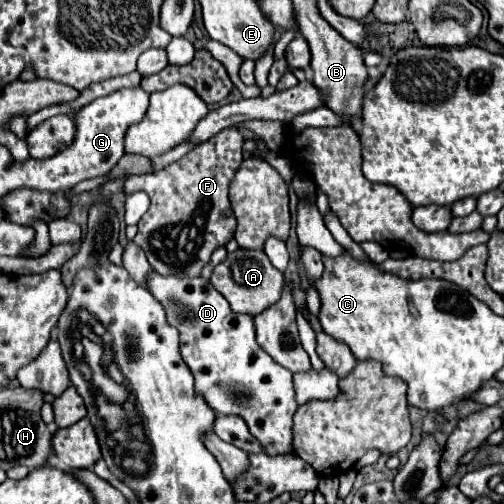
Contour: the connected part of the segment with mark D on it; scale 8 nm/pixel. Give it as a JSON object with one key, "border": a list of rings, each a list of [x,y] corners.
{"border":[[[152,273],[150,279],[148,279],[148,291],[164,305],[164,309],[166,309],[166,313],[168,313],[168,323],[180,331],[180,353],[182,353],[186,365],[190,367],[190,371],[192,371],[192,375],[194,375],[194,379],[196,379],[196,391],[206,399],[206,403],[208,403],[216,413],[220,413],[220,415],[224,415],[224,413],[240,415],[240,417],[246,421],[246,425],[250,427],[250,433],[266,447],[266,453],[268,453],[268,455],[292,453],[292,417],[294,417],[294,413],[296,413],[296,409],[298,409],[298,405],[296,405],[296,401],[294,401],[292,373],[290,373],[288,369],[284,369],[282,365],[278,365],[278,363],[256,343],[256,329],[254,329],[252,317],[250,317],[250,315],[238,315],[238,313],[234,313],[234,311],[230,309],[228,301],[224,299],[224,295],[218,293],[218,291],[216,291],[208,281],[204,281],[202,277],[196,277],[196,279],[178,279],[178,277],[174,277],[174,275],[166,275],[166,277],[164,277],[164,275]]]}

